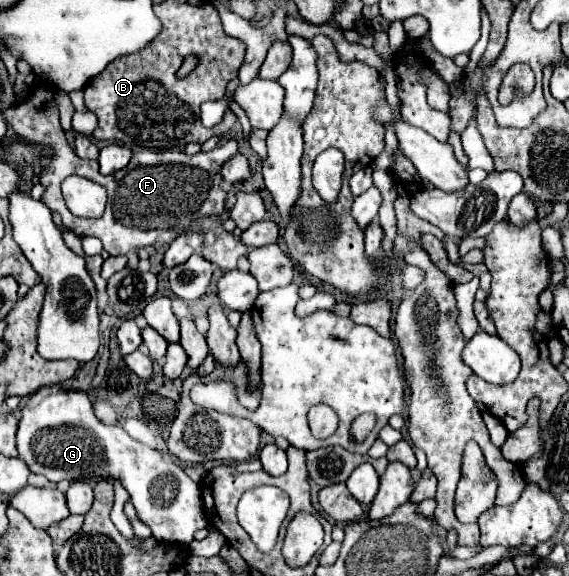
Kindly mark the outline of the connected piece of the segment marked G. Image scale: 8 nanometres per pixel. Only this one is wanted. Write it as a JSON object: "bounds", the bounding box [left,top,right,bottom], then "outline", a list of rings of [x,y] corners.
{"bounds":[17,385,209,547],"outline":[[[51,385],[33,393],[21,409],[17,451],[33,473],[53,483],[63,479],[75,481],[89,475],[119,479],[137,509],[137,517],[151,529],[159,543],[189,547],[195,531],[209,523],[203,509],[201,487],[191,481],[179,465],[167,463],[161,453],[131,439],[119,425],[99,423],[83,391]]]}

